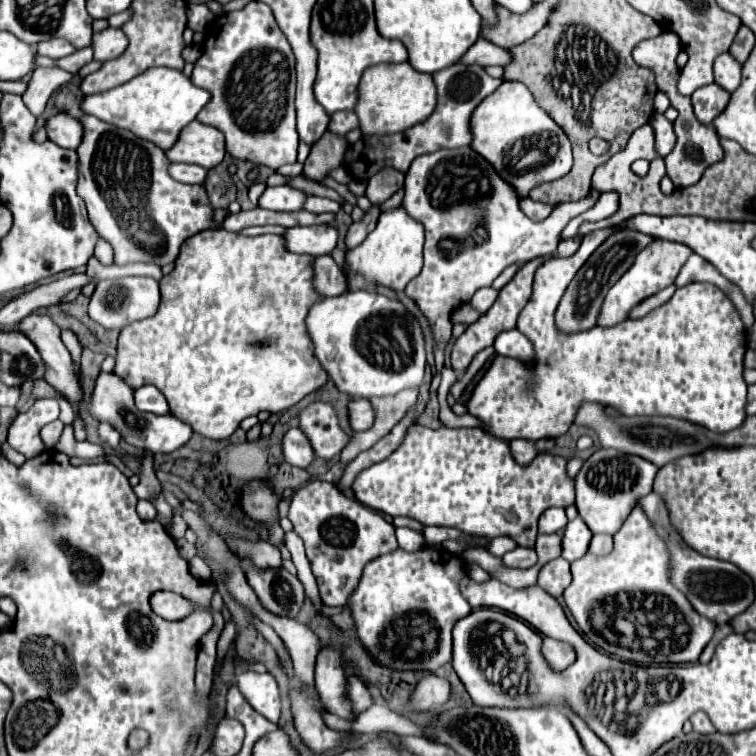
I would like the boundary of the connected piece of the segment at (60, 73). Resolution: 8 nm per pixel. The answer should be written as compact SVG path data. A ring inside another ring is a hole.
M36 68L28 84L28 90L22 96L24 104L30 108L34 116L42 116L50 94L62 84L72 82L72 78L74 76L62 68Z

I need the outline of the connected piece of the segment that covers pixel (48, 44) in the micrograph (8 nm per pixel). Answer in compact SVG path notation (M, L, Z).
M52 38L52 40L46 40L46 42L40 42L40 44L38 44L38 54L40 54L40 56L54 58L54 60L68 56L68 54L72 54L74 50L76 50L76 48L74 48L68 40L64 40L64 38Z

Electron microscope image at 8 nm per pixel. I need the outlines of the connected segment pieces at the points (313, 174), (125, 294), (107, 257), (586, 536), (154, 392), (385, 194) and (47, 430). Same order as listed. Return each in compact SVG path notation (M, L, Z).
M326 132L326 136L322 136L322 140L312 146L304 164L304 174L312 180L324 180L332 170L344 164L346 150L348 142L342 136L330 136Z
M118 278L118 280L102 280L98 282L90 306L88 306L88 314L92 320L96 320L98 324L102 324L104 328L116 328L122 330L126 324L154 316L156 308L160 302L160 290L158 290L158 282L154 278Z
M98 238L96 250L98 250L98 260L102 264L112 264L112 248L110 248L110 244L104 238Z
M580 516L570 520L562 536L562 558L566 558L568 562L582 558L588 552L590 538L592 538L592 532Z
M142 386L134 392L134 398L136 398L136 404L138 408L142 408L144 412L152 412L152 414L168 414L168 402L164 398L164 394L156 388L156 386Z
M382 168L378 170L370 180L366 188L366 196L370 198L372 204L382 204L388 200L398 188L404 184L404 174L396 168Z
M54 420L54 422L46 424L46 426L40 430L40 436L42 436L44 444L46 444L46 446L54 446L54 444L58 442L60 434L62 434L62 428L64 428L64 424L62 424L60 420Z

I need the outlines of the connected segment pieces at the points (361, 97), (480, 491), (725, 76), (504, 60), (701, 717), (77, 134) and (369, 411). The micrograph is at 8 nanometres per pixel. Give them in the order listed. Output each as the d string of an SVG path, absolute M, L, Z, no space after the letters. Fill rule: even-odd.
M408 62L402 64L376 64L366 68L358 88L356 116L364 136L398 134L414 124L426 120L436 108L436 86L430 74L414 70Z
M414 424L414 428L410 428L408 432L408 438L402 442L402 446L392 454L392 456L362 470L354 484L352 484L352 490L354 490L354 496L358 502L362 502L364 506L370 506L378 512L384 512L388 516L408 516L408 518L414 518L418 522L422 522L424 526L450 526L450 528L458 528L462 530L464 534L472 534L472 536L486 536L486 538L494 538L494 536L512 536L518 546L534 546L534 538L538 534L538 516L550 508L550 506L570 506L574 504L574 480L570 480L566 476L566 460L562 456L552 456L552 454L542 454L542 456L536 456L534 462L526 468L522 468L514 456L510 454L510 444L498 436L492 436L490 432L484 432L480 428L446 428L446 426L440 426L438 430L432 430L432 428L426 428L426 426L420 426L420 424Z
M728 52L714 62L714 82L726 92L736 92L742 82L742 64L738 64Z
M480 38L478 44L474 44L474 48L470 48L470 52L466 52L466 56L462 56L460 62L462 64L478 64L482 68L486 68L486 66L502 66L504 68L506 64L512 62L512 54L502 46L496 46L488 38Z
M696 712L696 714L690 718L690 722L692 722L694 730L700 732L700 734L714 734L714 732L716 732L714 724L710 722L710 718L708 718L704 712Z
M52 116L46 122L48 138L62 148L76 150L84 138L84 128L78 120L70 120L70 116Z
M352 400L348 408L350 408L350 424L356 432L368 430L370 424L374 424L376 412L368 400Z

